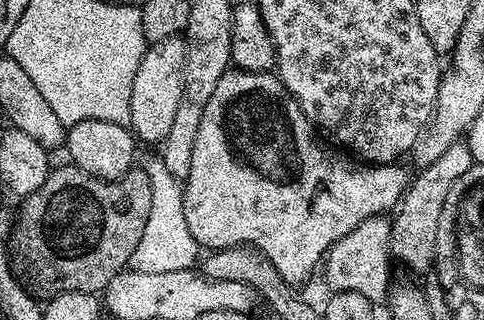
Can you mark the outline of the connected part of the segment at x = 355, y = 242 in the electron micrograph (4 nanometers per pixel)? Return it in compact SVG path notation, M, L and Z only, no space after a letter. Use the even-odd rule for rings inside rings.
M379 215L363 220L348 236L343 236L331 246L323 262L323 273L330 289L358 292L371 302L382 303L391 287L391 238L390 219Z

